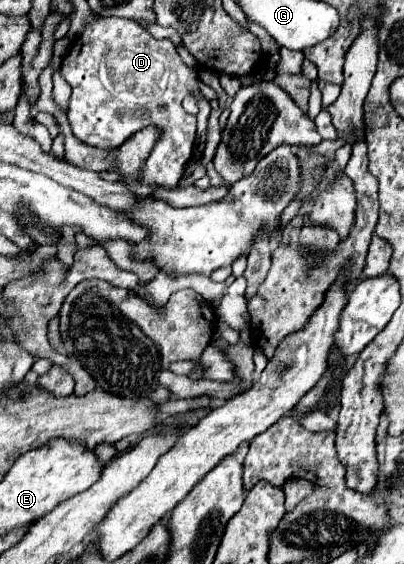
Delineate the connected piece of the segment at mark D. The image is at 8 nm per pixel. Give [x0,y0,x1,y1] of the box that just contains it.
[60,18,200,196]

